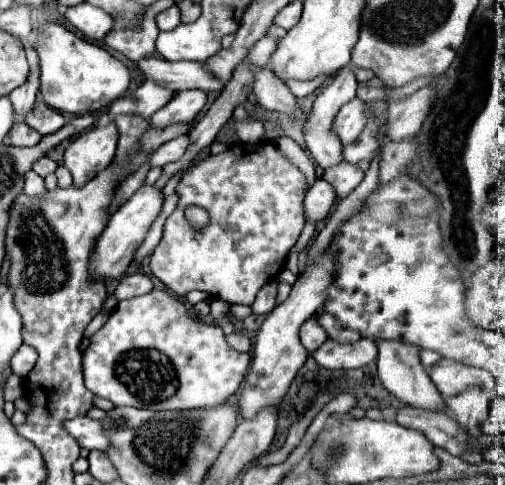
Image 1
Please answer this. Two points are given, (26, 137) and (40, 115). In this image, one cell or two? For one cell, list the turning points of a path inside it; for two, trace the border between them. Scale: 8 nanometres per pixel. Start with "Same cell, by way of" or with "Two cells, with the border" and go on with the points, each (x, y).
Two cells, with the border (25, 122), (32, 129), (35, 129), (38, 133), (40, 133), (40, 135), (43, 136)

